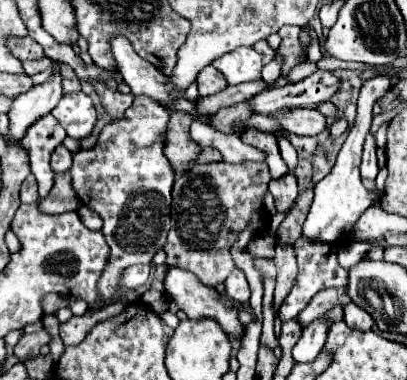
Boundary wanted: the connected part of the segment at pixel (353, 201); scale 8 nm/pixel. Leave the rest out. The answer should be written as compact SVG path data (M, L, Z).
M377 75L371 77L367 81L363 81L363 87L359 91L359 99L357 99L357 117L353 127L349 129L349 135L341 147L341 151L337 153L337 161L333 165L333 169L329 171L327 177L323 177L317 185L315 185L315 199L313 205L309 209L309 215L303 223L303 237L311 239L311 241L321 241L321 243L337 243L341 239L345 239L349 235L349 231L353 229L355 221L361 217L361 213L375 203L377 191L367 191L361 183L359 177L359 163L361 163L361 151L363 151L363 143L367 133L371 131L371 119L373 119L373 105L379 97L383 97L387 93L387 89L391 87L389 75Z

